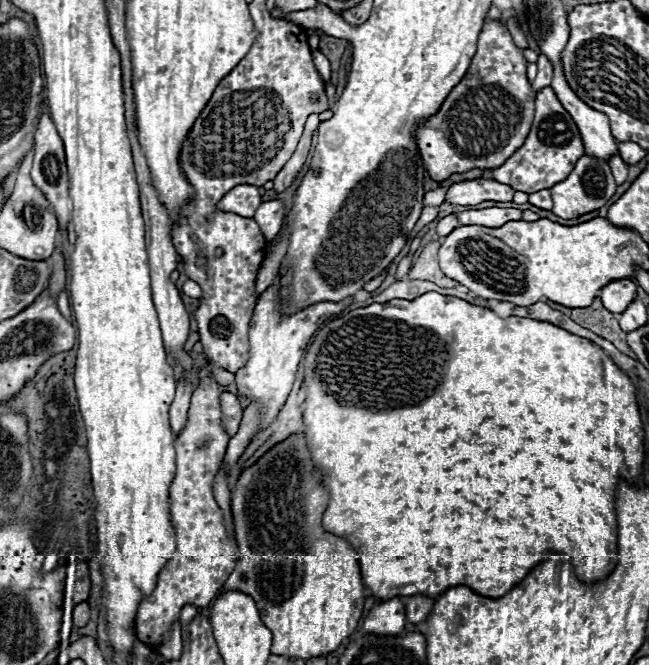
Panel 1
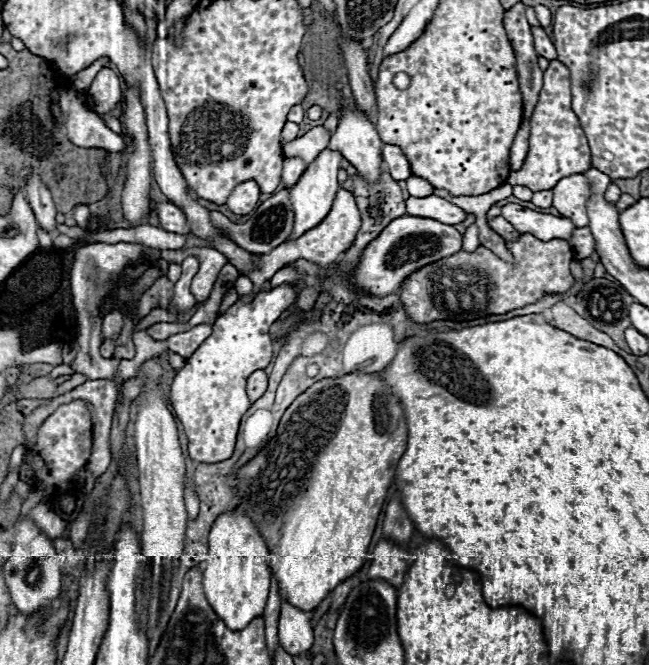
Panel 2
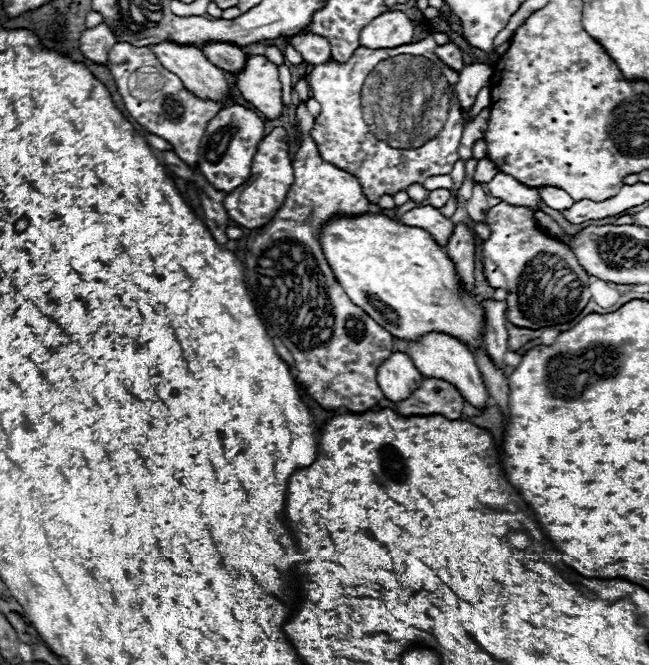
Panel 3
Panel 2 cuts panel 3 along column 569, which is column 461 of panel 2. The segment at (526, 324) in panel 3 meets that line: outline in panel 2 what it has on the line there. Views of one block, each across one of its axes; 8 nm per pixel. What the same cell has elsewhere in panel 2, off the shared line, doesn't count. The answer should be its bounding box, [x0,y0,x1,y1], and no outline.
[398,234,574,324]

